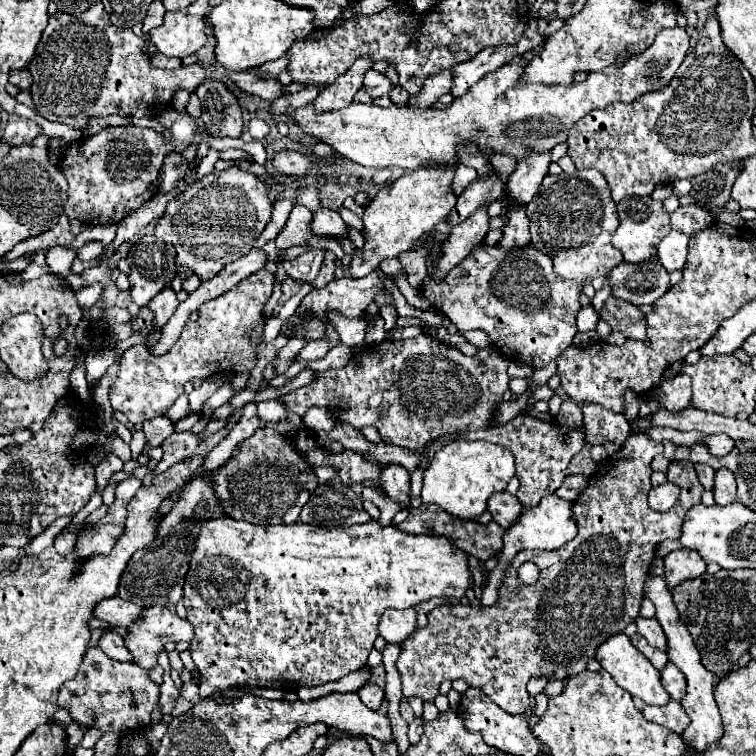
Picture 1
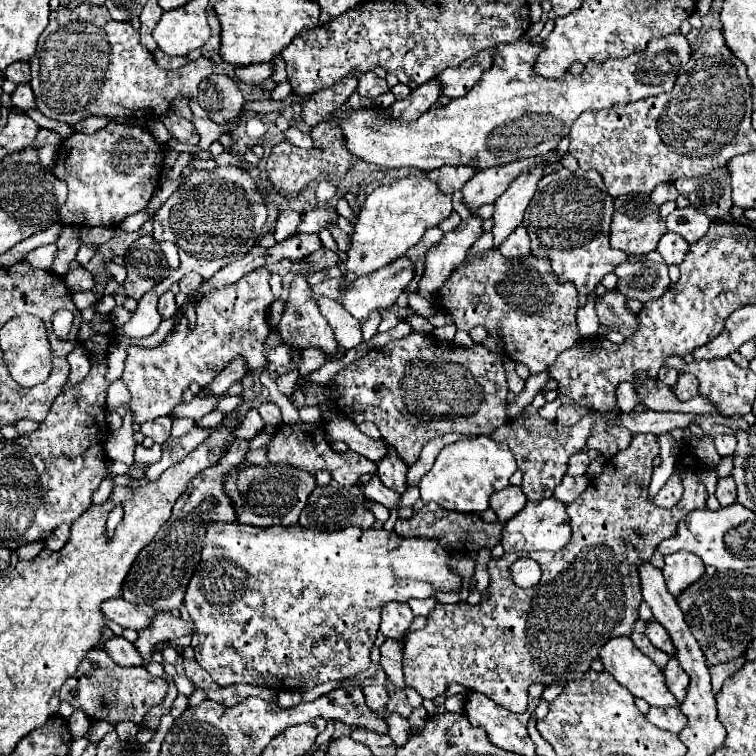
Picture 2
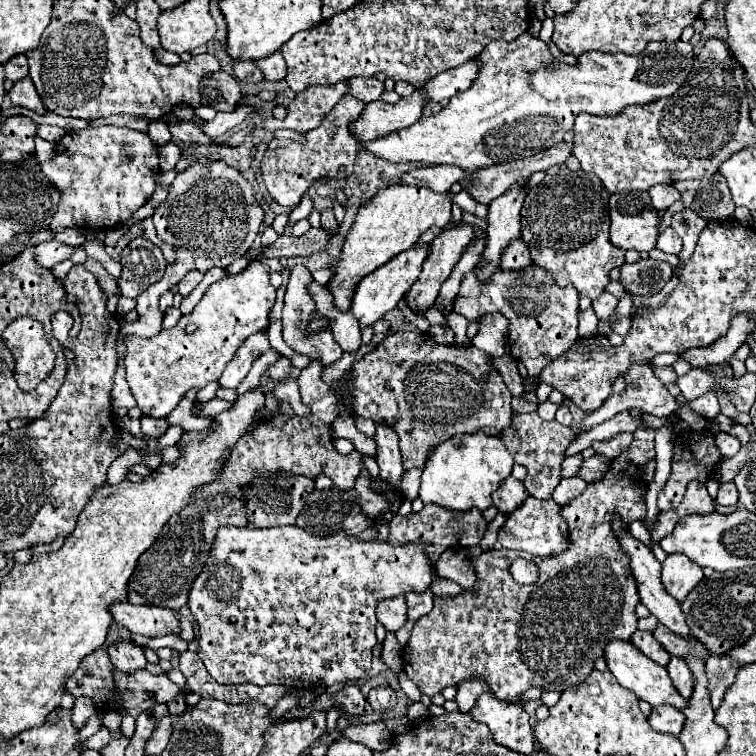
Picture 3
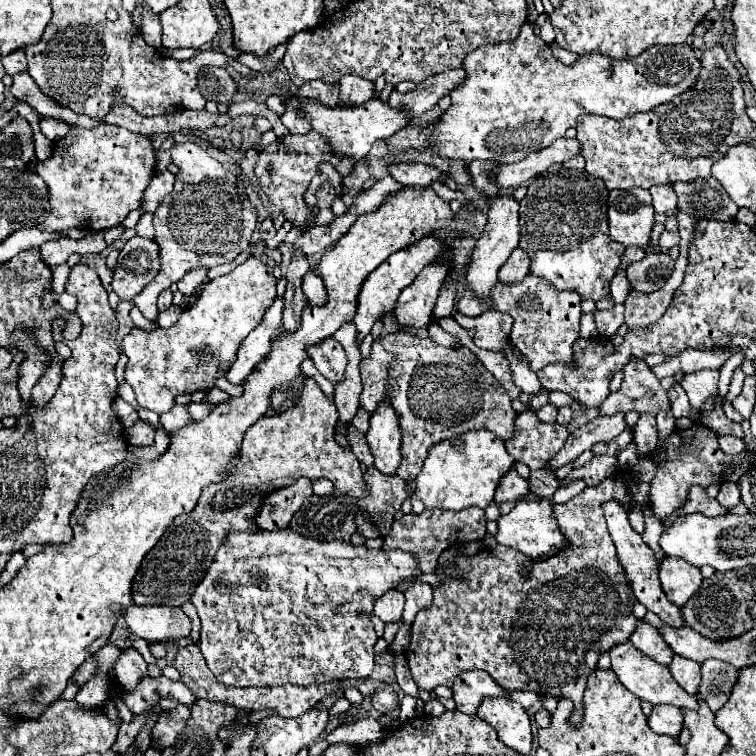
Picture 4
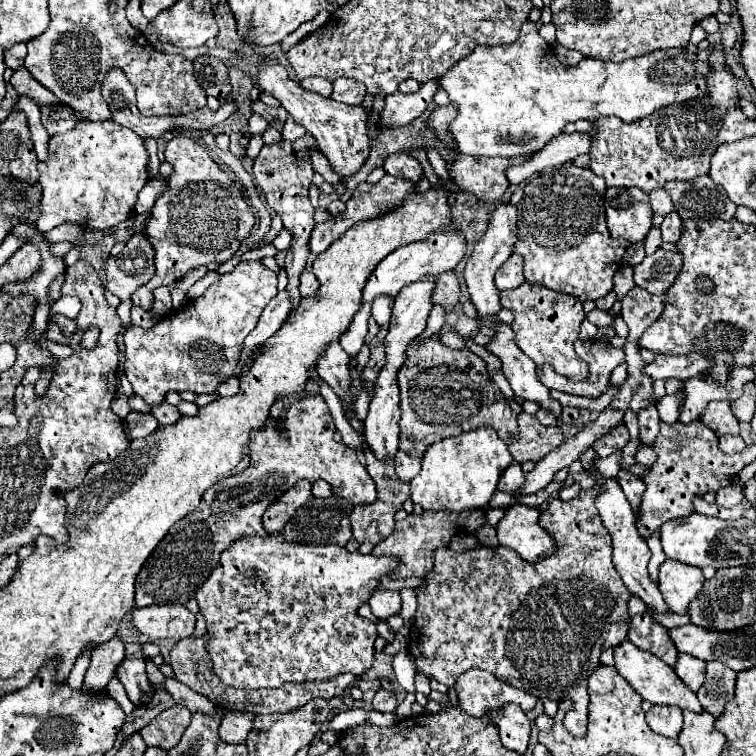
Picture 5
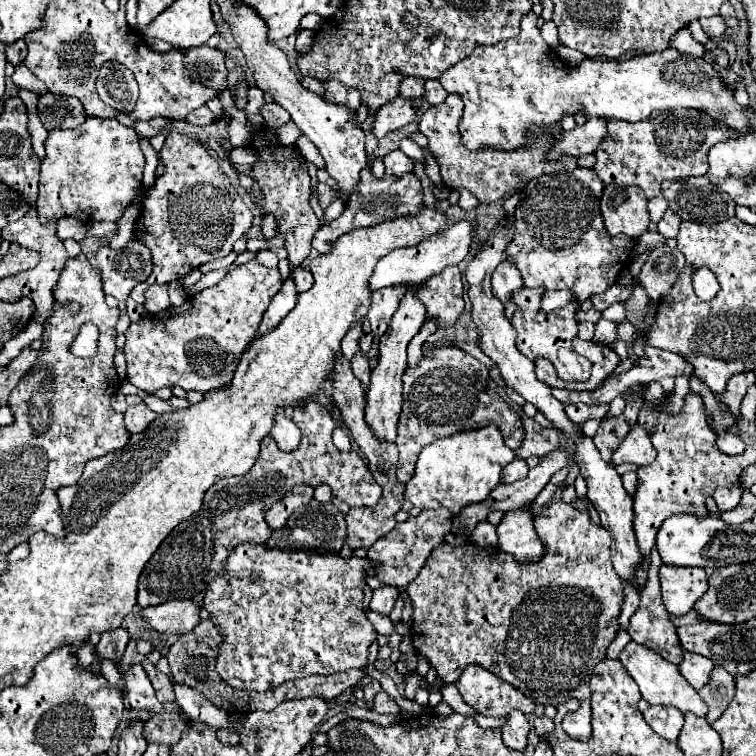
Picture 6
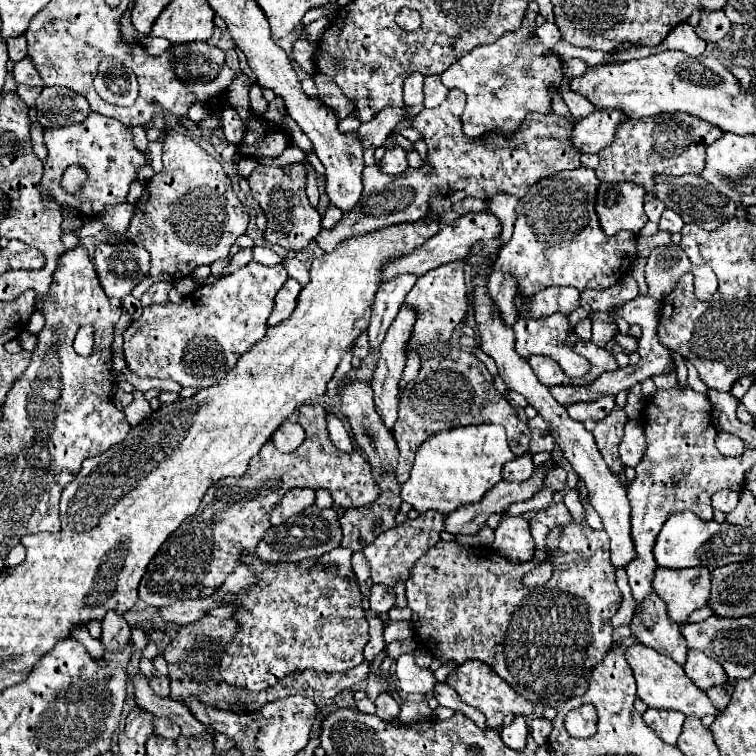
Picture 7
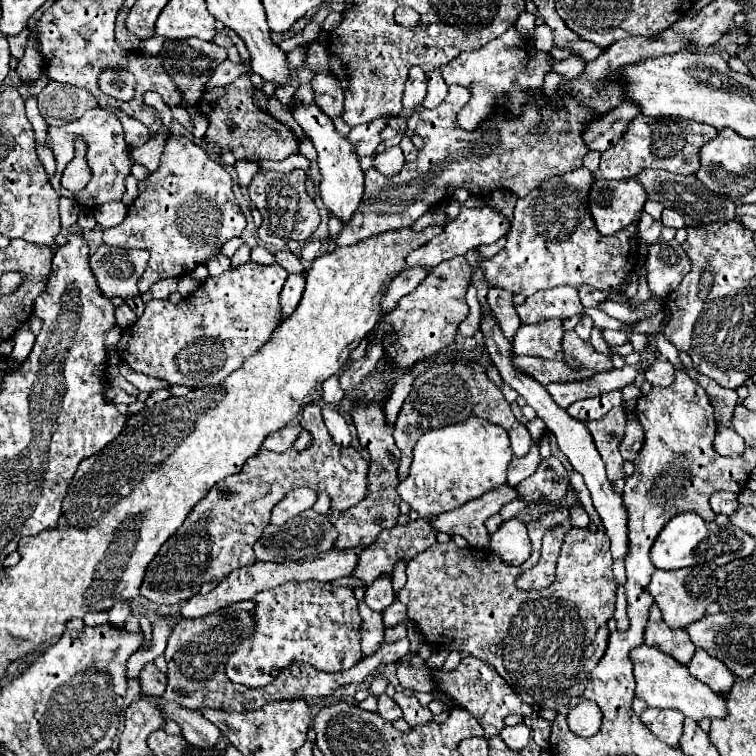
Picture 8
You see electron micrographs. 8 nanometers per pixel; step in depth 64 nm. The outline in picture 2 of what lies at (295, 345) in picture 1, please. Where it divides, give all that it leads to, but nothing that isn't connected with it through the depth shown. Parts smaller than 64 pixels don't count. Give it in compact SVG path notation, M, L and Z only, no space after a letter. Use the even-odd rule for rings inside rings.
M282 344L275 348L272 348L268 353L267 360L274 362L275 365L288 366L292 360L290 356L290 350L296 348L295 346Z

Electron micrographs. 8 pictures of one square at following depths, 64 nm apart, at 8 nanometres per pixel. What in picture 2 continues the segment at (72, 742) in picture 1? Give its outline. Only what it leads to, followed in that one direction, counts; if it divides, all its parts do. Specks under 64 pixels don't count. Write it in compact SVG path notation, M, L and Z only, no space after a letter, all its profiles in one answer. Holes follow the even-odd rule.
M74 712L74 714L70 716L70 720L68 720L68 728L70 728L72 740L78 740L78 738L82 738L82 736L88 734L90 722L86 722L86 716L82 716L80 712Z

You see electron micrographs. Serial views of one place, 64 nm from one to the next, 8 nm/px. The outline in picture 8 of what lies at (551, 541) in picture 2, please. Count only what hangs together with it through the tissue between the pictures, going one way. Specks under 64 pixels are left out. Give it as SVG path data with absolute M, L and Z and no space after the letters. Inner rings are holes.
M510 518L500 524L500 528L492 534L490 548L496 556L500 556L506 564L520 566L530 558L530 538L522 520Z

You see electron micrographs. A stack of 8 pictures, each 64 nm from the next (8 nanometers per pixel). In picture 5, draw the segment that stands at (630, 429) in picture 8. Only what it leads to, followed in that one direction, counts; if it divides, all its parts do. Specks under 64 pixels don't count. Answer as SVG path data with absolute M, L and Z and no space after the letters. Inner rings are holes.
M640 446L640 448L638 448L638 454L636 454L636 462L650 466L654 460L656 460L656 452L654 452L650 446ZM616 452L616 454L608 456L608 458L596 458L594 468L596 468L596 472L600 472L606 478L614 478L618 474L618 470L620 470L620 460L622 460L620 452Z

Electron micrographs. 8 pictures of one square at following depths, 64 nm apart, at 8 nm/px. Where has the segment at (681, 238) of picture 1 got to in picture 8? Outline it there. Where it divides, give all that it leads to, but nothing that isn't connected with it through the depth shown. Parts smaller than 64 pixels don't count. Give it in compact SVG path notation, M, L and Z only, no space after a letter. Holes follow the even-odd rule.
M666 208L664 212L662 212L662 224L664 226L670 226L670 228L684 228L686 224L684 224L684 220L682 220L682 216L676 212L676 210L670 210L670 208Z

